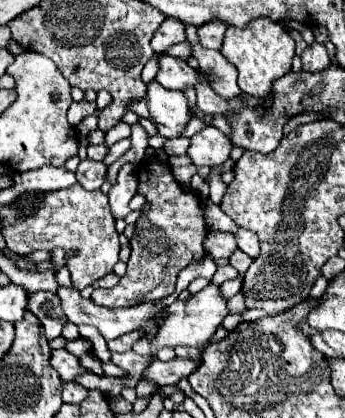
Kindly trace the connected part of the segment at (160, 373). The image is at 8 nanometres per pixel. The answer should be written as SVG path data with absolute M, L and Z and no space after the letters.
M200 347L200 359L190 359L190 357L186 357L186 359L182 359L182 357L174 357L172 361L166 361L166 363L162 363L162 361L154 361L148 369L146 369L146 373L144 373L144 379L150 379L150 381L154 381L156 385L176 385L182 377L188 377L192 371L196 371L198 367L200 367L200 363L202 363L202 353L204 353L204 347Z

